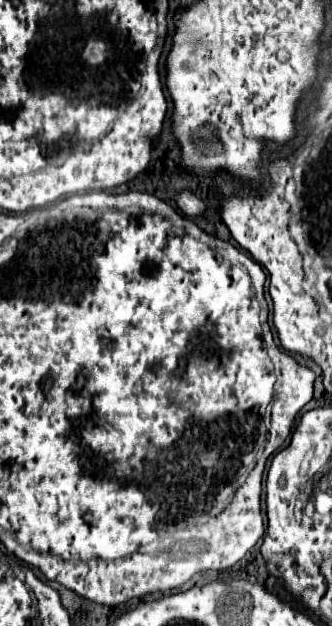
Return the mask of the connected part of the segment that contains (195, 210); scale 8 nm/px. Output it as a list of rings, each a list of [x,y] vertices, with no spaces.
[[[190,192],[180,194],[178,200],[176,200],[176,204],[178,204],[178,208],[180,208],[186,216],[190,216],[190,218],[202,216],[204,210],[206,210],[206,204],[204,204],[198,196],[194,196],[194,194],[190,194]]]

